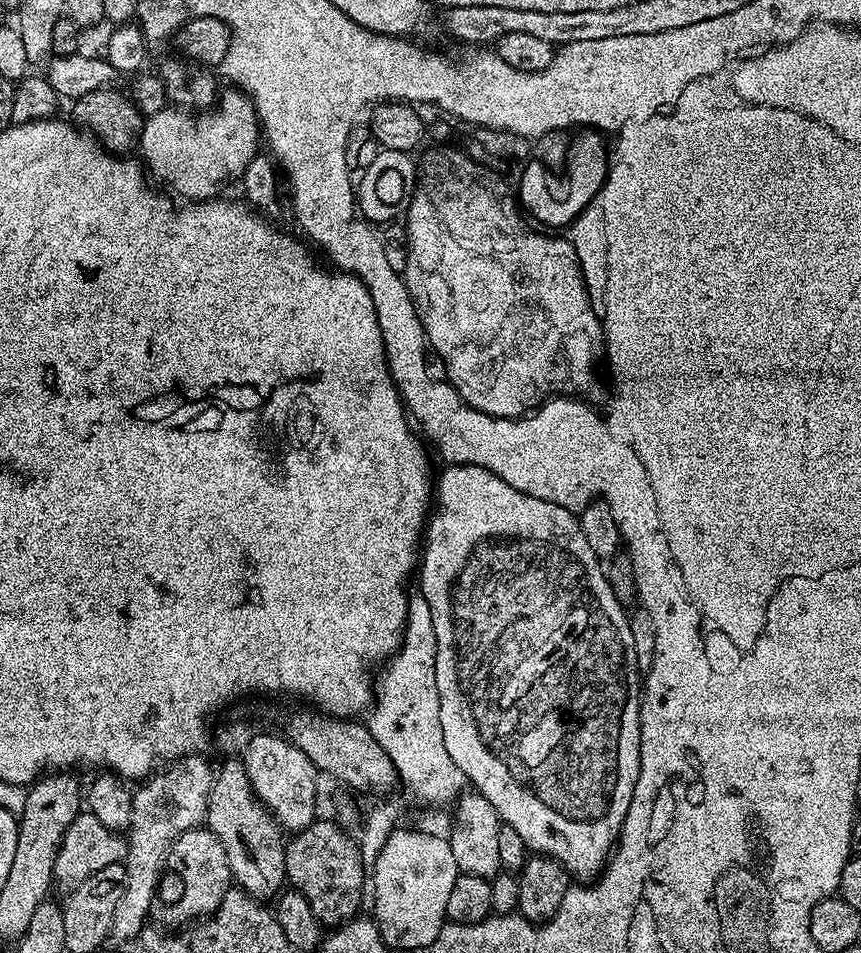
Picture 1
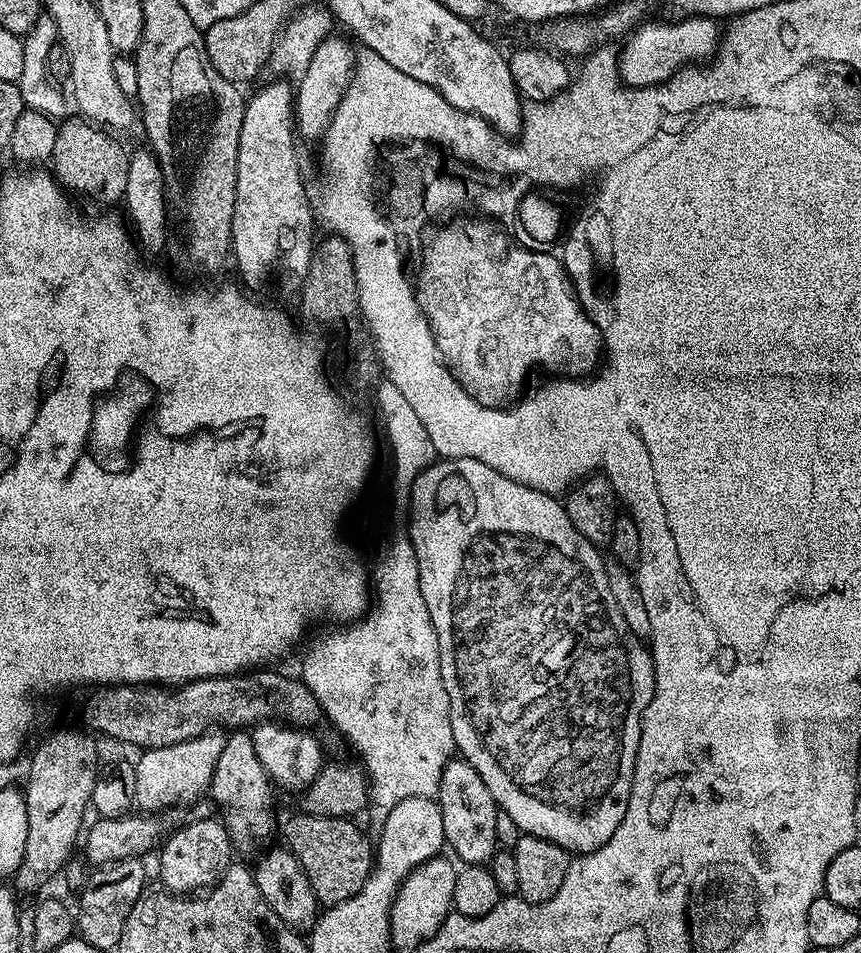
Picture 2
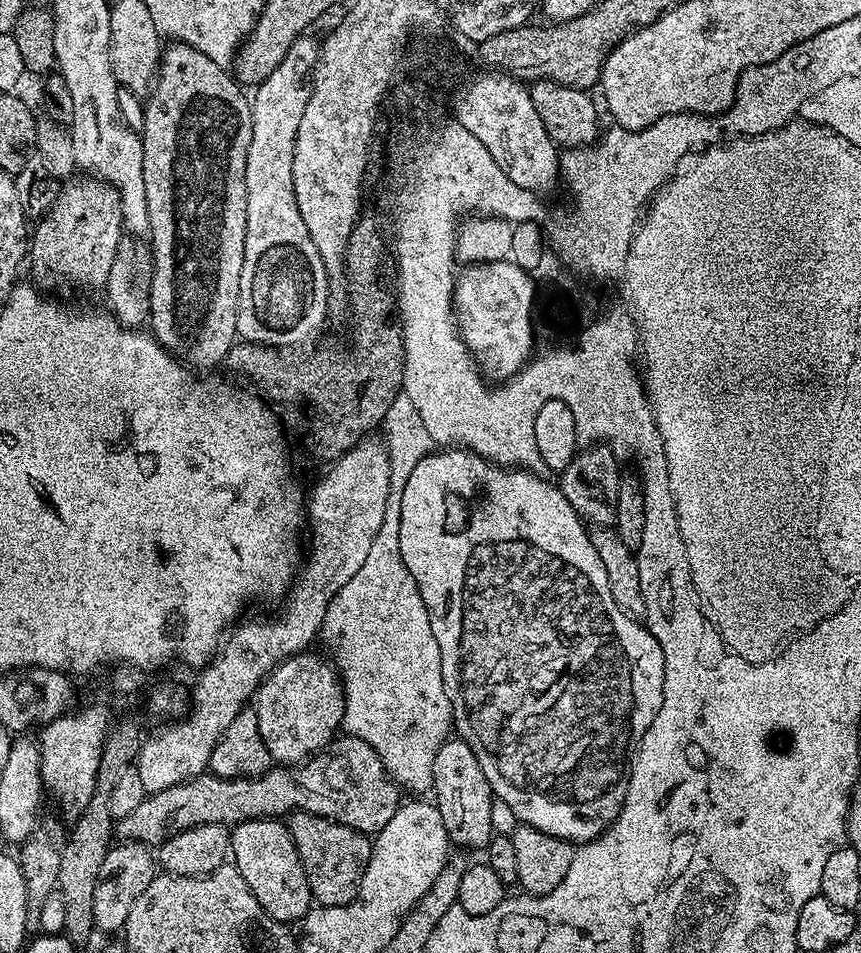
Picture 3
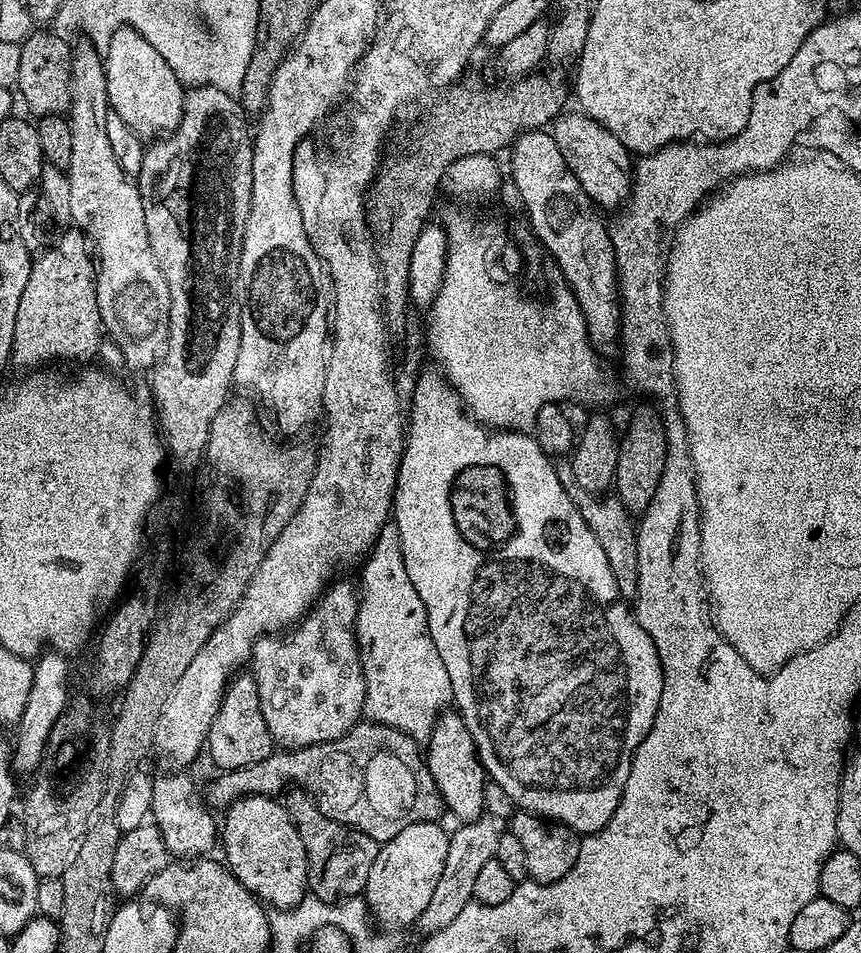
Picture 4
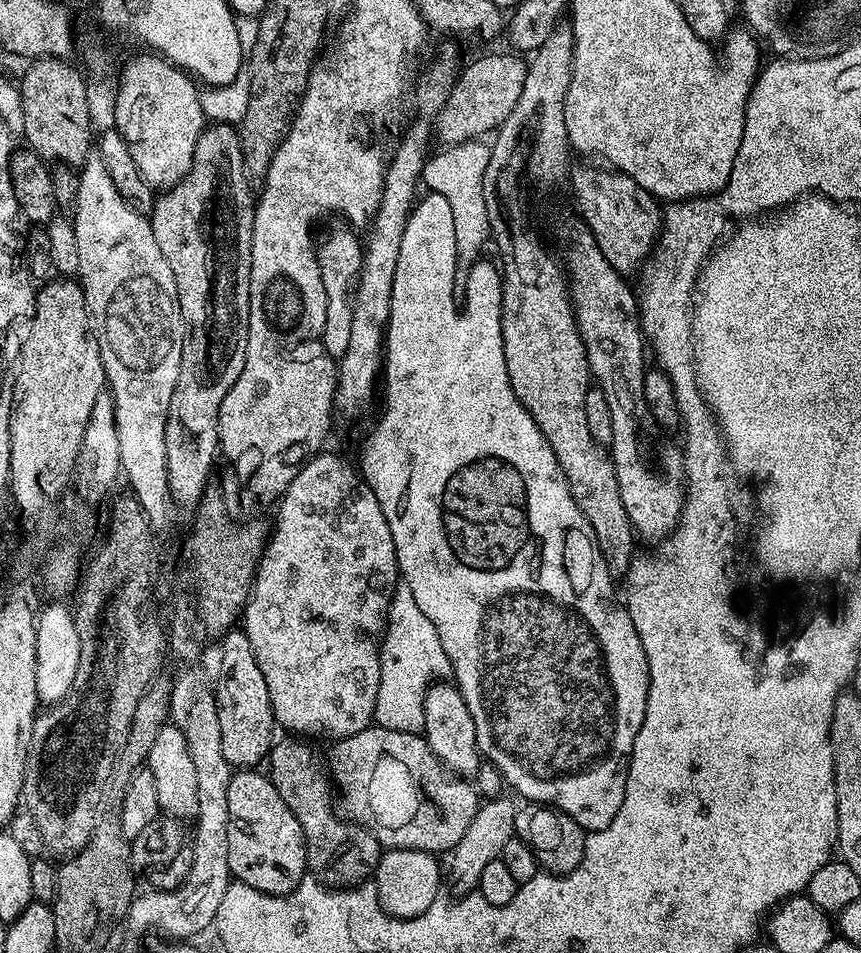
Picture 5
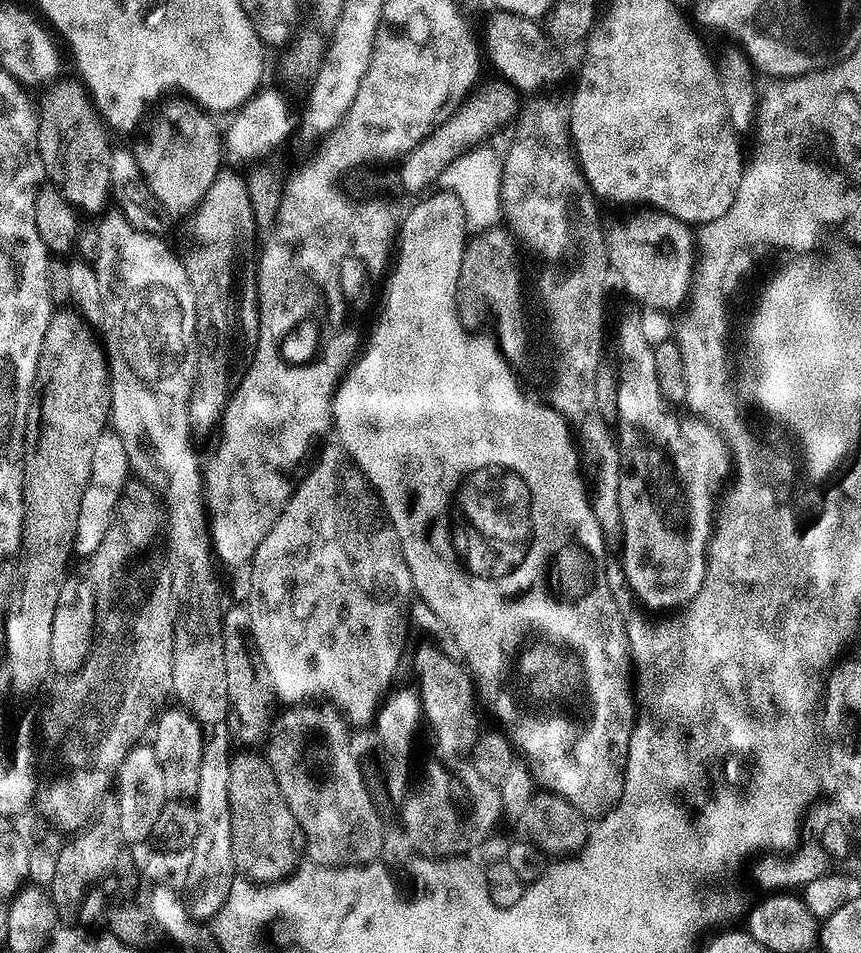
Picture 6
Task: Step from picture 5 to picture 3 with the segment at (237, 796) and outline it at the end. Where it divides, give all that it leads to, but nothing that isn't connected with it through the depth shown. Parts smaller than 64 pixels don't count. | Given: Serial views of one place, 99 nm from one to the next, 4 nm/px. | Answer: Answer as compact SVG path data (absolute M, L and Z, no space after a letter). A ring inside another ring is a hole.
M276 818L243 820L241 824L237 824L231 829L230 856L236 865L238 874L242 874L242 878L246 878L246 886L250 886L250 890L258 898L258 906L262 906L262 910L266 910L266 914L270 914L270 918L292 926L303 921L304 916L314 907L312 891L306 882L306 874L302 870L302 862L298 858L298 850L294 846L294 838L288 833L287 823Z

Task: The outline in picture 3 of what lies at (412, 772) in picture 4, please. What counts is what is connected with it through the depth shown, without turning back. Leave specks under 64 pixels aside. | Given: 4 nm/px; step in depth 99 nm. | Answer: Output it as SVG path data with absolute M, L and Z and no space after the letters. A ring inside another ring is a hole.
M340 734L323 752L309 756L302 764L291 766L273 766L260 776L214 776L205 774L195 776L192 780L178 786L170 786L161 792L145 795L144 801L136 809L130 810L115 821L114 832L121 841L135 842L149 846L159 846L169 836L178 834L187 828L203 824L223 824L235 826L243 820L263 820L265 818L284 818L294 812L309 812L327 820L336 820L365 834L379 832L390 818L400 809L402 803L401 789L389 776L383 766L383 760L362 740L362 738Z

